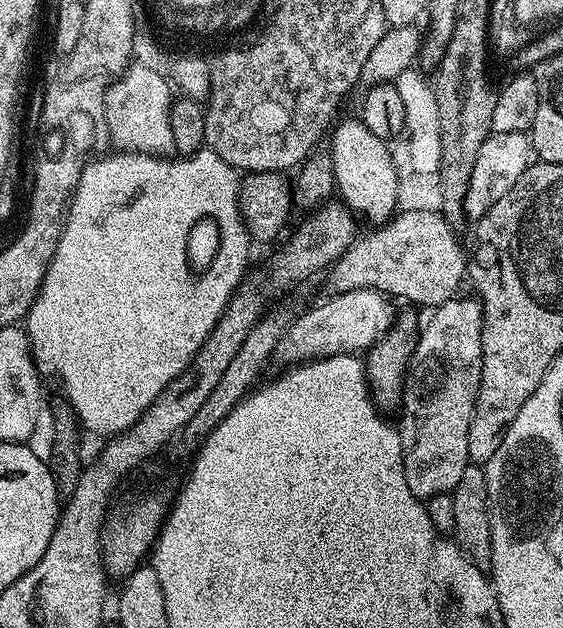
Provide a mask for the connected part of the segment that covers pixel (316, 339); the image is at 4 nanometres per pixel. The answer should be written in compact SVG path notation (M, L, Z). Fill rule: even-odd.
M378 290L346 291L325 299L325 302L310 307L305 314L299 313L282 336L276 346L275 357L288 362L284 364L303 364L335 358L345 352L367 351L392 327L398 314L398 310L392 307L393 299Z

